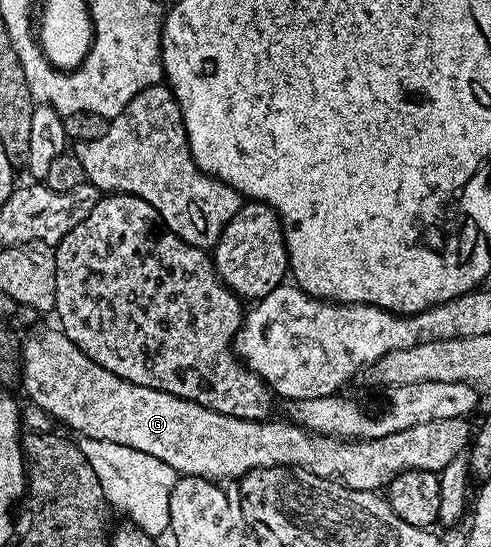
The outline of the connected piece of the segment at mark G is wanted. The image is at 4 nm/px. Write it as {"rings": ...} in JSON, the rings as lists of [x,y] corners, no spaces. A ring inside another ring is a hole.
{"rings":[[[59,329],[36,331],[28,340],[23,340],[18,352],[18,379],[21,384],[24,382],[24,391],[33,408],[45,411],[53,420],[61,419],[70,430],[77,431],[77,436],[126,445],[130,449],[138,449],[138,453],[150,453],[150,457],[166,461],[166,465],[181,476],[197,475],[213,481],[236,481],[249,471],[263,467],[291,467],[331,479],[350,489],[379,492],[403,471],[441,472],[470,443],[467,418],[430,421],[426,425],[414,425],[414,429],[402,429],[402,433],[390,433],[390,437],[349,441],[333,435],[314,435],[291,421],[272,423],[223,415],[189,399],[179,399],[165,391],[119,379],[114,373],[102,369],[102,365],[90,361],[90,357],[86,357],[86,353],[82,353],[82,349],[78,349],[78,345],[74,345],[74,341],[67,339]]]}

